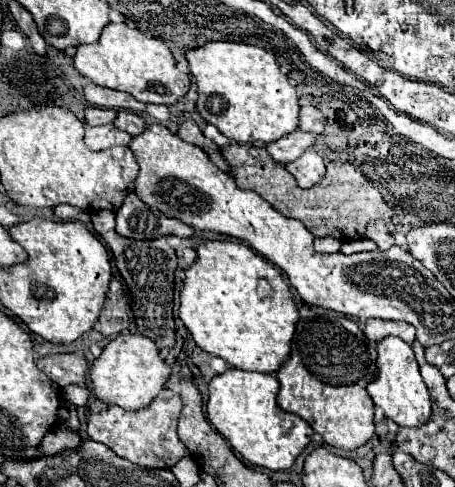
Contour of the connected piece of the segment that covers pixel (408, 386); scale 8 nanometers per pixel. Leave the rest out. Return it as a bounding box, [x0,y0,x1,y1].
[367,338,431,428]

